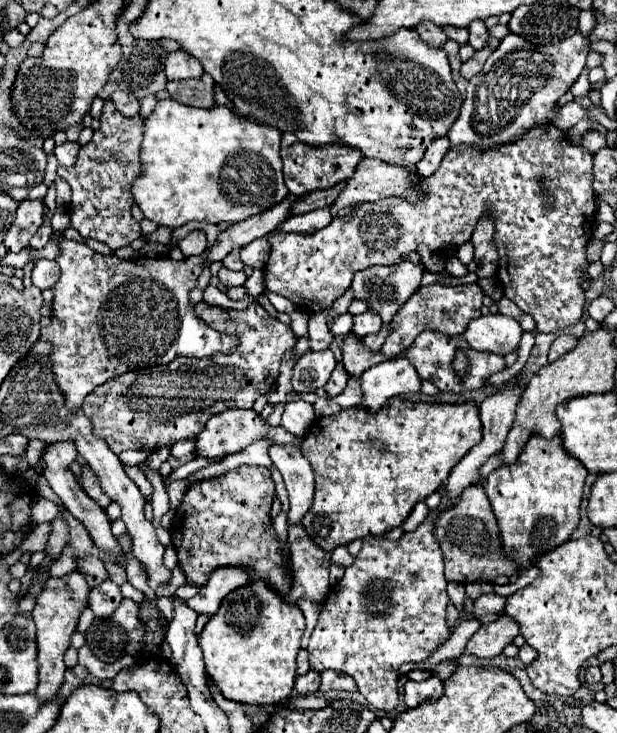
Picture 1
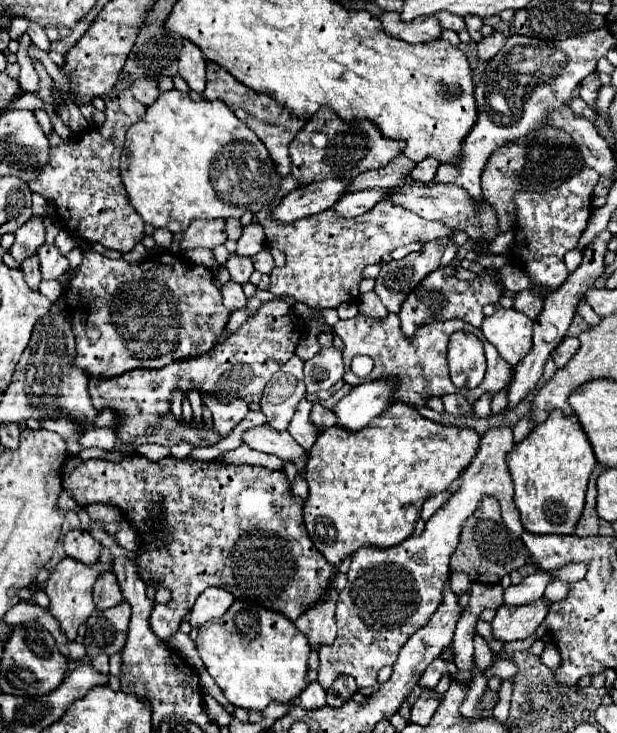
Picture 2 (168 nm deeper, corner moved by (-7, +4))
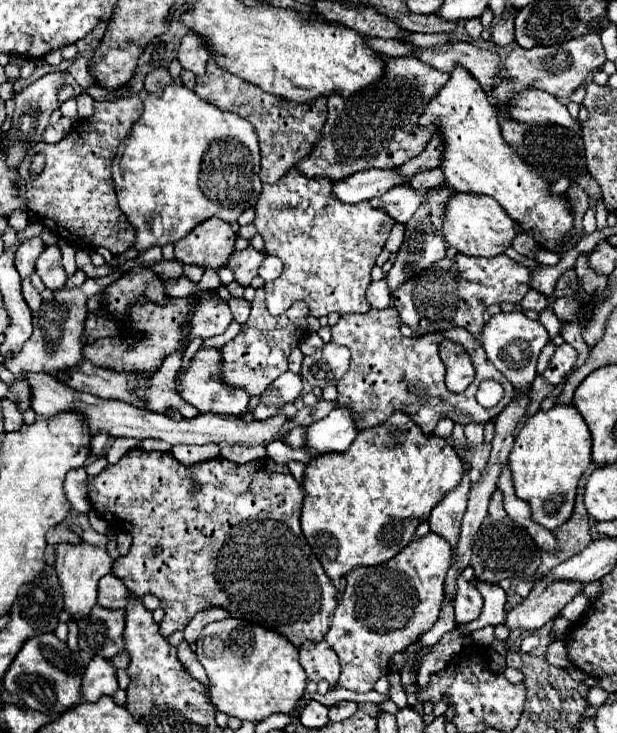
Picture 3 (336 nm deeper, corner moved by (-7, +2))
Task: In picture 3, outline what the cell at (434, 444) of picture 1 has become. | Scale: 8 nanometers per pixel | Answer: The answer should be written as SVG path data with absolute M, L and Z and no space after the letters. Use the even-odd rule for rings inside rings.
M393 416L387 424L359 432L359 438L351 444L351 448L347 448L347 452L329 452L309 460L303 480L303 534L323 564L327 576L331 580L339 580L355 566L381 564L401 552L415 534L417 524L409 524L409 520L427 520L431 508L443 498L443 494L461 482L463 474L465 462L459 452L447 444L447 440L435 434L425 436L415 424L401 424L401 418Z

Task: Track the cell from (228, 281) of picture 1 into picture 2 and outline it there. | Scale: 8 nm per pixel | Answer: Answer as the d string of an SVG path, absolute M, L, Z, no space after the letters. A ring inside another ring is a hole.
M231 254L231 256L227 258L225 268L229 270L231 280L237 282L237 284L245 284L245 282L249 282L249 276L253 274L253 262L251 262L251 258L237 256L237 254Z

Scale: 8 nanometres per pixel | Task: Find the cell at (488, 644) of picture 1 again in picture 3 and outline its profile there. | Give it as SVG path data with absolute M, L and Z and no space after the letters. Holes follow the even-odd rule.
M555 582L555 584L537 584L531 594L517 606L507 612L505 626L509 630L527 630L533 632L553 620L561 608L583 590L581 584Z

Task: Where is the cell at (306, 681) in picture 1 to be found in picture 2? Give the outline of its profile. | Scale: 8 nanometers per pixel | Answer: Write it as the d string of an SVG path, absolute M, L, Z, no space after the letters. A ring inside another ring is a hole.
M311 682L301 694L299 694L299 706L307 708L307 710L317 710L323 708L325 702L325 690L319 686L319 682Z

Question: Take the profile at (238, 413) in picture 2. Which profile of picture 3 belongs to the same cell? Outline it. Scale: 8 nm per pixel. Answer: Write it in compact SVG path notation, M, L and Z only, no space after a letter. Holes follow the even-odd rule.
M201 348L193 360L191 366L185 372L179 372L177 376L177 392L181 394L181 398L189 404L193 404L195 408L199 408L199 412L215 412L215 414L225 414L225 416L241 416L247 410L247 402L249 396L243 390L231 388L221 380L221 372L219 372L219 360L221 354L217 348Z

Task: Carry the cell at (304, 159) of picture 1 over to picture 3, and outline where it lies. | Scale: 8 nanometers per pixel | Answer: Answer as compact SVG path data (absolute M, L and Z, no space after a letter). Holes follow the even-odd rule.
M413 56L387 58L387 76L383 78L383 84L375 84L375 88L351 96L347 102L339 100L339 96L327 98L329 112L321 138L313 146L313 152L301 158L295 168L307 178L329 178L335 182L359 170L401 166L405 160L417 156L431 138L431 132L415 128L415 120L427 106L427 100L431 100L445 82L445 72L435 70Z

